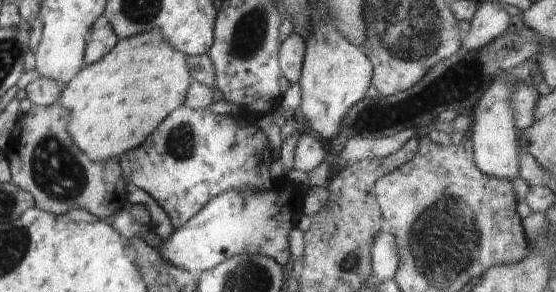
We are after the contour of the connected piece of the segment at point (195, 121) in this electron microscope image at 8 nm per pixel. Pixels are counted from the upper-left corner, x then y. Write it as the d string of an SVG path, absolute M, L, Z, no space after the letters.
M183 104L176 108L139 148L121 156L122 175L127 183L138 186L152 196L169 215L172 227L180 229L195 216L214 196L237 189L269 189L274 181L269 168L274 162L267 135L255 125L230 114L216 114L209 109L190 109Z

